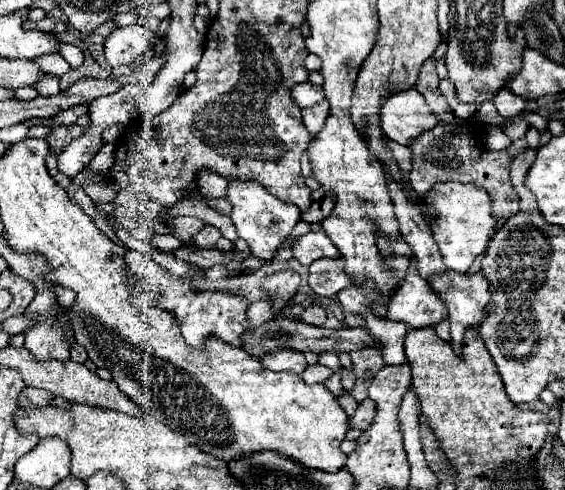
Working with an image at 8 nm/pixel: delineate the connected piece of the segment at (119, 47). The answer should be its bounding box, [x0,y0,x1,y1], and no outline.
[104,24,152,68]

